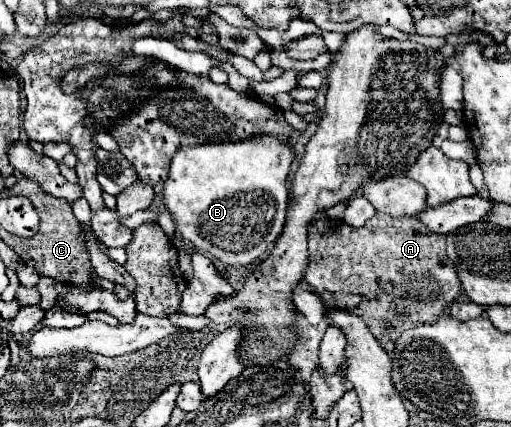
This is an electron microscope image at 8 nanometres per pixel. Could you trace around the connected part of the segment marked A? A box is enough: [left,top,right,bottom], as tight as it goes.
[305,213,463,323]

